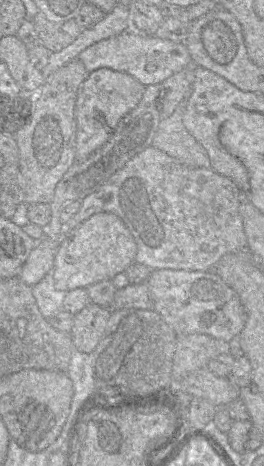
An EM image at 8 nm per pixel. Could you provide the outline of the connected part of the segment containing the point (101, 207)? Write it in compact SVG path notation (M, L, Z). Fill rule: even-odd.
M153 146L128 161L123 168L111 176L96 192L81 201L78 212L62 226L65 236L92 215L99 212L118 216L137 245L135 261L151 270L183 269L189 271L213 271L217 262L225 255L248 250L247 236L240 214L242 192L228 177L211 168L194 168L178 162Z

